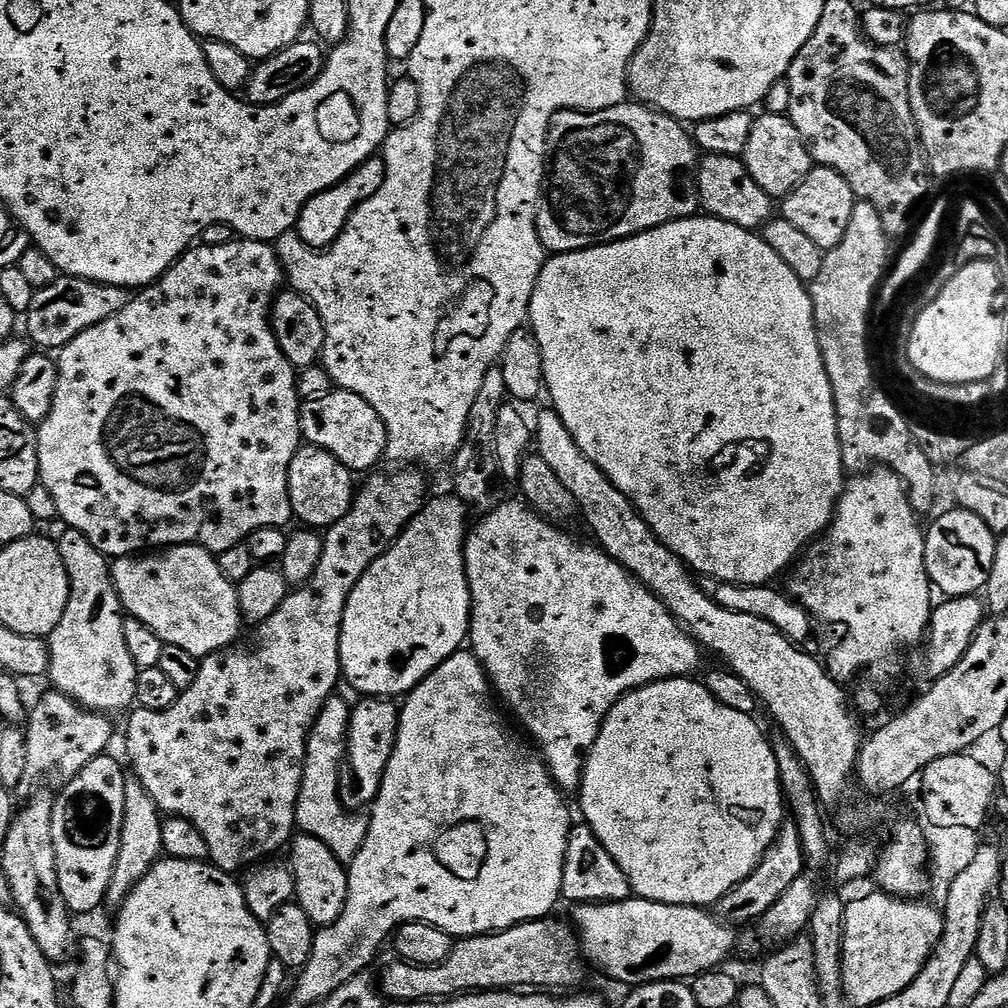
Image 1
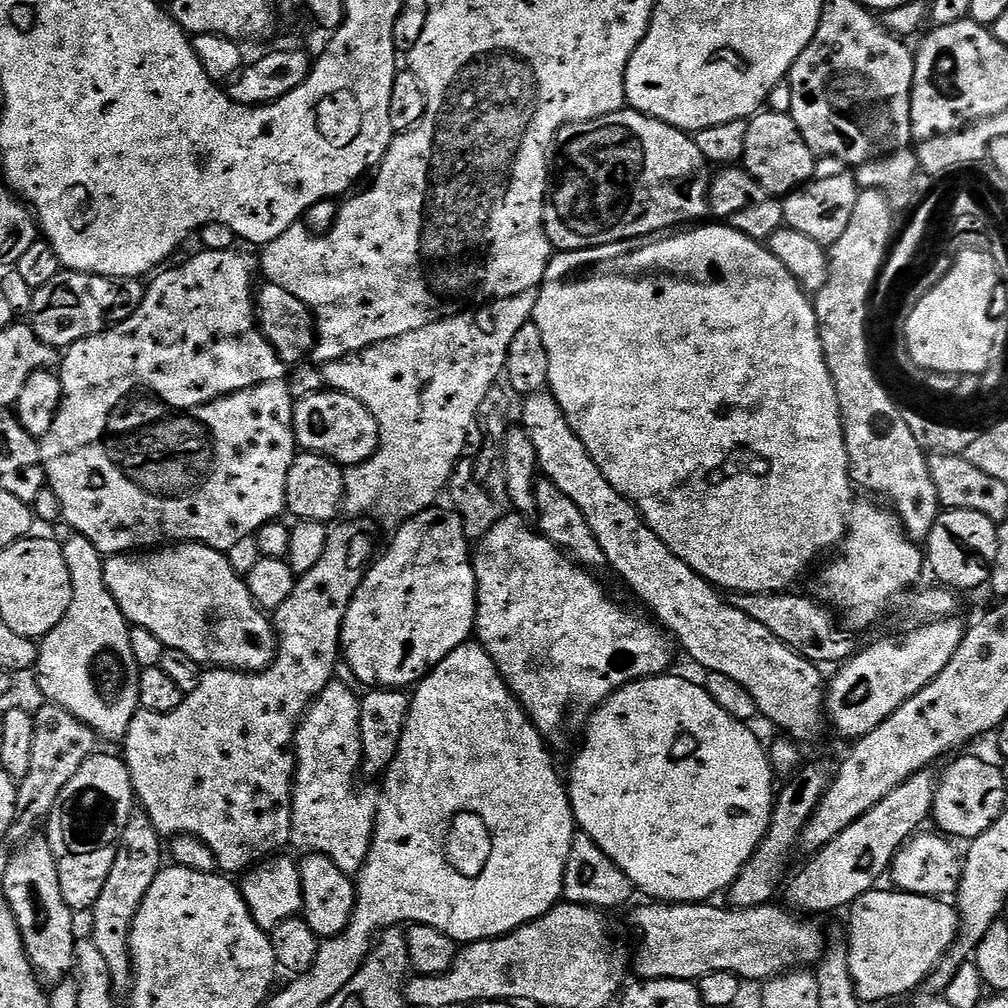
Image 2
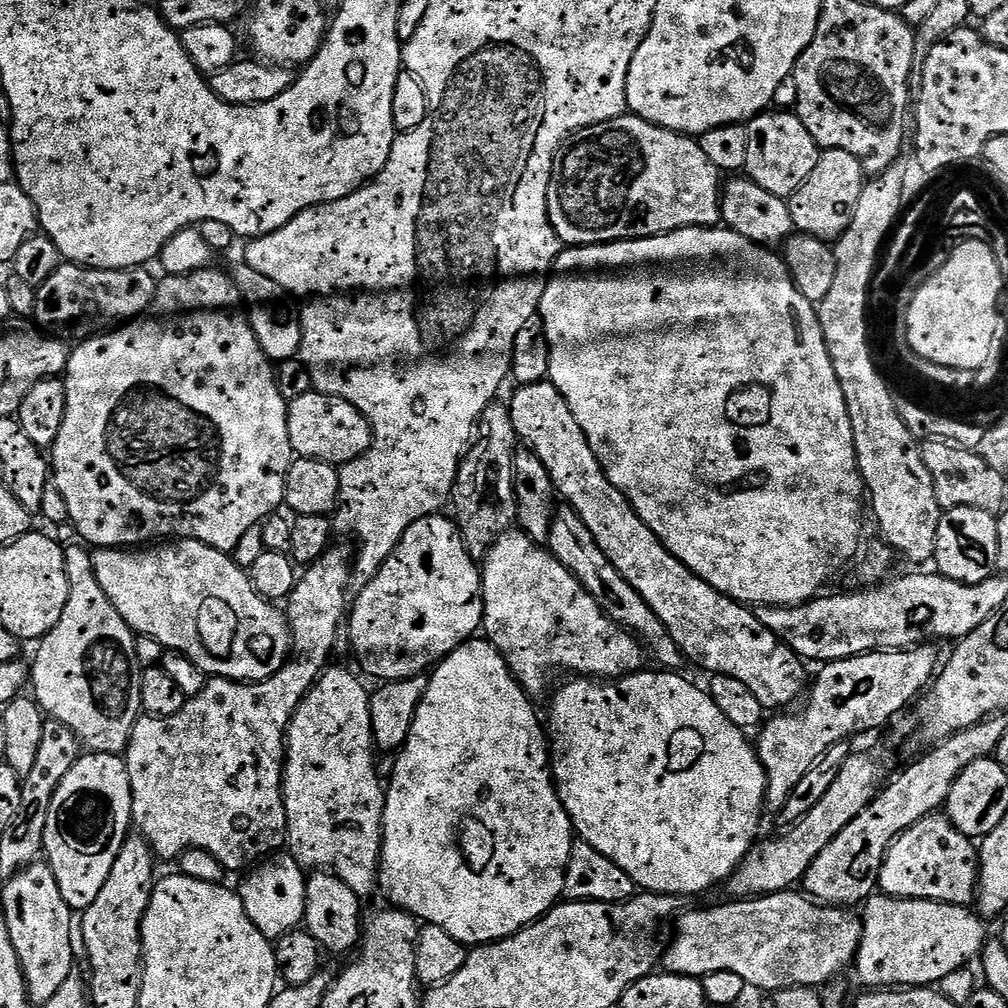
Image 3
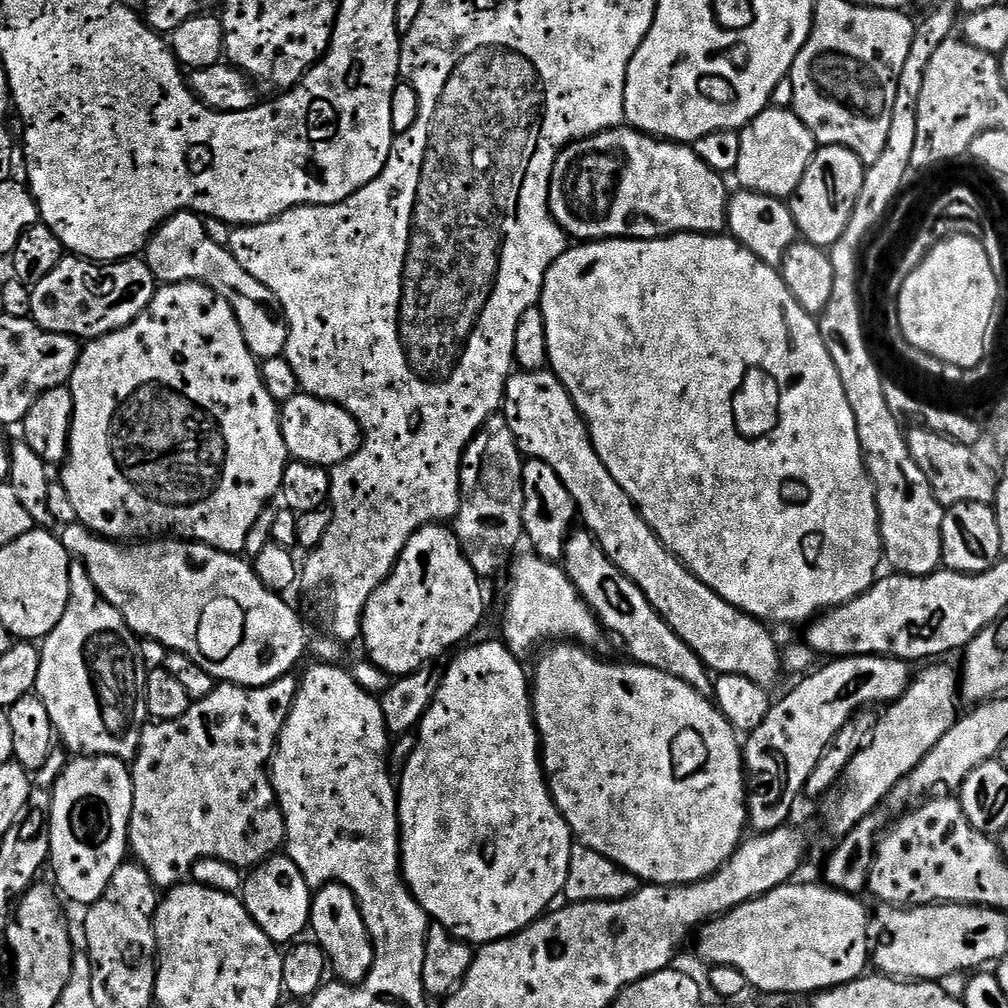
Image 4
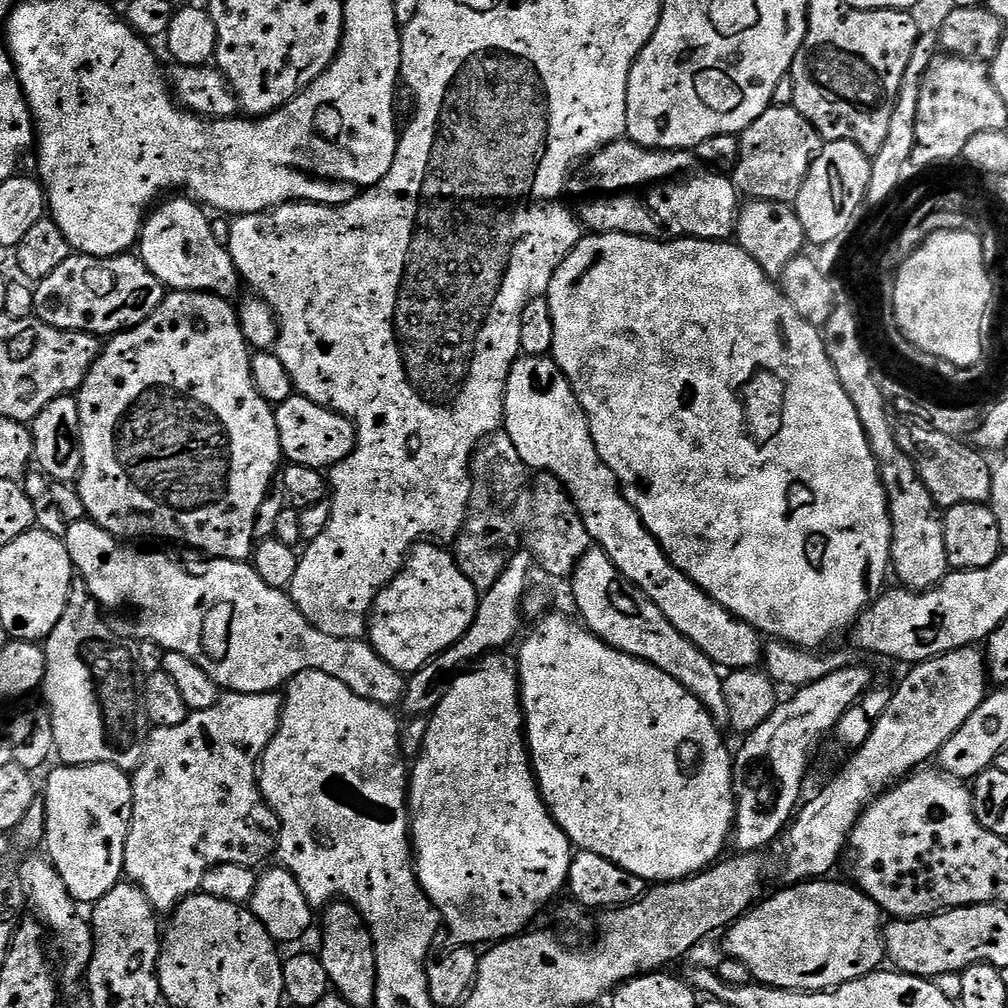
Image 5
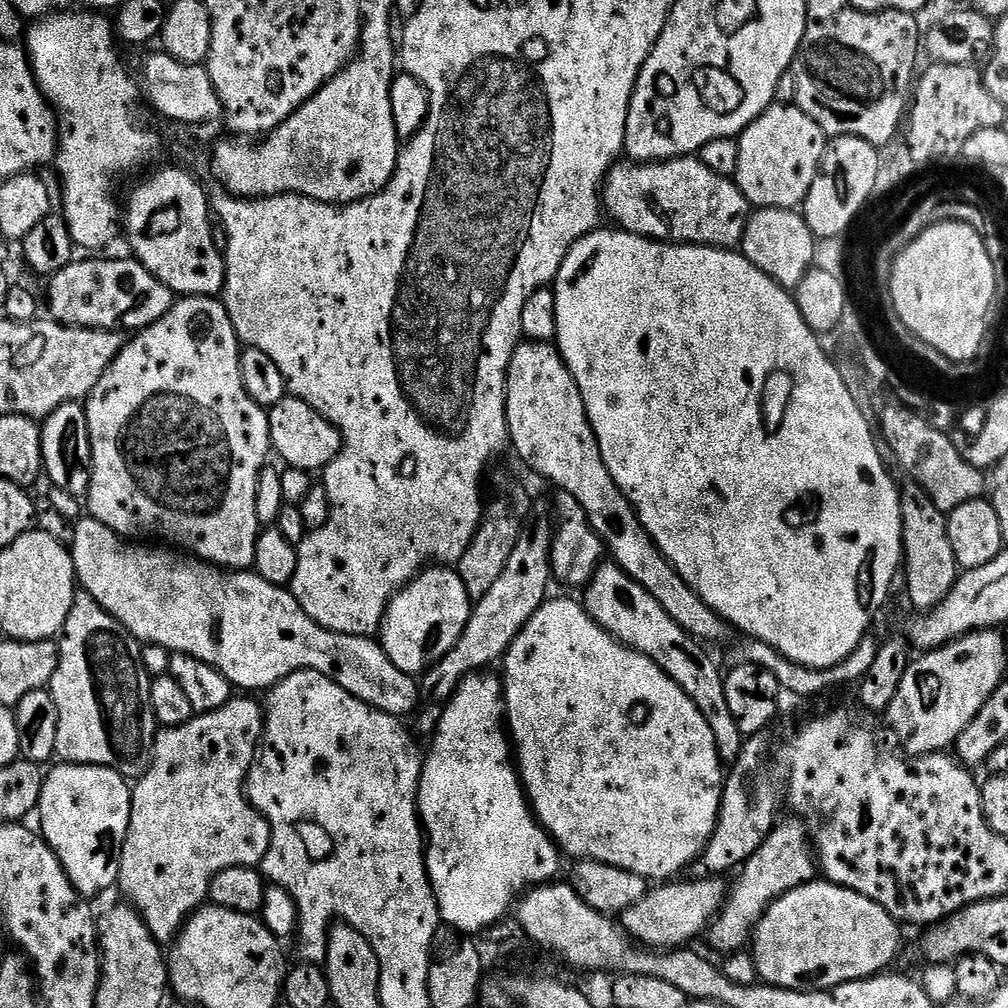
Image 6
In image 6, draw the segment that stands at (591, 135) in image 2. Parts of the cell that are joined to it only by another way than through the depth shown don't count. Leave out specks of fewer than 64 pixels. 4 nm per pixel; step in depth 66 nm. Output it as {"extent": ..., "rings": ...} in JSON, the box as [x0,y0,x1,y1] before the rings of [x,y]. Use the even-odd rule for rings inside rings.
{"extent":[602,156,750,249],"rings":[[[681,156],[663,162],[617,162],[613,164],[604,180],[602,189],[602,208],[617,220],[625,232],[633,232],[653,240],[662,240],[674,244],[706,244],[710,248],[735,249],[743,241],[748,225],[750,205],[742,194],[735,179],[714,174],[692,156]]]}

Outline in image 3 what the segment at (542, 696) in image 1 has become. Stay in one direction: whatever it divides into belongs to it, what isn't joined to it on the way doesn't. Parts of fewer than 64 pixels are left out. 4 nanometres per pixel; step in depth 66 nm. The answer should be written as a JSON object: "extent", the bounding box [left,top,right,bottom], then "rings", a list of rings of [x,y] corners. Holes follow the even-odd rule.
{"extent":[480,530,646,698],"rings":[[[519,530],[506,531],[488,547],[488,553],[482,557],[480,589],[484,595],[483,635],[500,651],[502,658],[506,658],[506,662],[510,666],[510,670],[514,674],[516,681],[521,684],[524,691],[533,698],[539,698],[539,696],[547,690],[548,679],[550,679],[559,668],[564,672],[572,672],[568,674],[579,674],[584,678],[619,678],[622,676],[630,676],[632,673],[641,671],[641,669],[645,667],[644,658],[646,659],[646,652],[642,647],[640,640],[622,625],[613,621],[611,617],[604,612],[602,606],[595,601],[595,598],[580,584],[575,574],[568,570],[558,558],[552,555],[547,547],[541,546],[524,532]]]}

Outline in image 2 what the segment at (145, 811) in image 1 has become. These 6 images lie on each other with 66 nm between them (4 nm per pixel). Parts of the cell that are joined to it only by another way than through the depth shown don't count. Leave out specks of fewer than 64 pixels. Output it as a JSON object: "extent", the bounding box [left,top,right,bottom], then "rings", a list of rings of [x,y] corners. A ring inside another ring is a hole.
{"extent":[90,810,166,993],"rings":[[[142,810],[133,811],[131,818],[116,843],[114,866],[110,866],[110,874],[106,874],[106,886],[102,886],[102,894],[98,894],[98,902],[90,910],[92,916],[92,932],[90,939],[106,962],[110,974],[113,993],[127,993],[132,987],[132,952],[128,948],[128,934],[132,929],[132,920],[146,890],[154,882],[160,872],[166,852],[160,849],[162,837],[160,831],[150,822],[150,818]]]}

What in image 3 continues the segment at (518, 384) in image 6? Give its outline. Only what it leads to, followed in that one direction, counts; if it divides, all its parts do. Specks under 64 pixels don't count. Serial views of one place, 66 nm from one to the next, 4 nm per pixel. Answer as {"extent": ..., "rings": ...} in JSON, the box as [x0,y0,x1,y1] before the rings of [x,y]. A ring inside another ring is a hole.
{"extent":[510,382,806,710],"rings":[[[551,382],[525,384],[515,390],[517,392],[513,394],[512,400],[510,399],[513,433],[517,437],[520,435],[524,439],[521,441],[531,448],[534,454],[538,454],[538,458],[542,458],[542,466],[546,466],[550,474],[552,487],[563,499],[564,496],[568,499],[565,501],[589,527],[594,541],[598,542],[602,552],[626,582],[642,596],[646,605],[650,606],[650,610],[661,619],[670,638],[677,643],[683,655],[689,661],[697,660],[708,674],[738,678],[738,682],[743,682],[753,692],[754,698],[762,702],[766,710],[787,709],[791,705],[788,703],[800,691],[801,695],[806,688],[805,665],[796,652],[790,650],[777,636],[770,634],[770,630],[766,630],[766,626],[758,622],[755,611],[751,607],[714,590],[705,580],[695,576],[681,560],[674,558],[664,549],[662,541],[648,529],[646,522],[642,522],[640,515],[632,509],[632,503],[606,478],[598,458],[594,458],[594,450],[590,450],[590,442],[586,442],[586,434],[582,434],[582,426],[578,426],[574,414],[570,414],[570,406],[566,398],[562,398],[562,394]]]}

